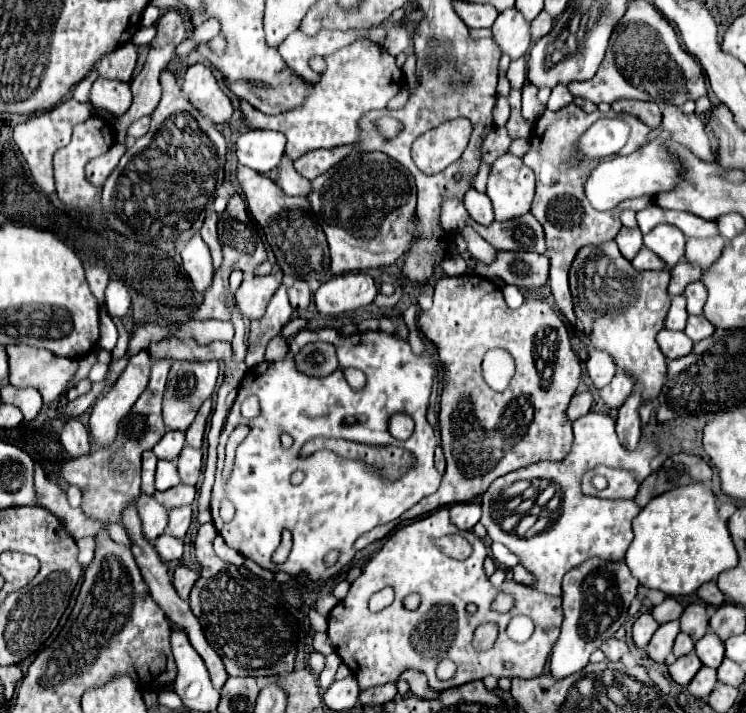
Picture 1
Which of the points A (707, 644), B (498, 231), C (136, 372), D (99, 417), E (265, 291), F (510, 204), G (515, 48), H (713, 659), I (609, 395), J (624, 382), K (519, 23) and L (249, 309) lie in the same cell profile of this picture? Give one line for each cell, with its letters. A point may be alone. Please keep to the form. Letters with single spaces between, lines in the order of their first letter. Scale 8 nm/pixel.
A H
B
C D
E L
F
G K
I J

